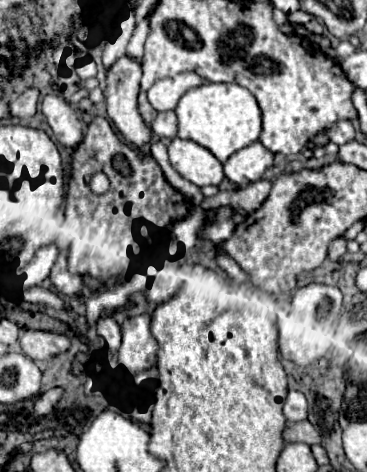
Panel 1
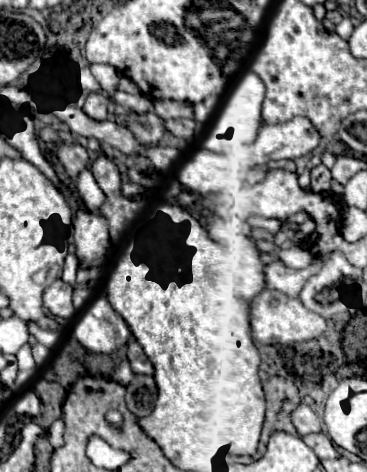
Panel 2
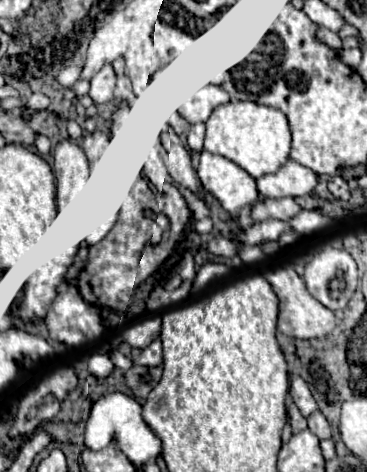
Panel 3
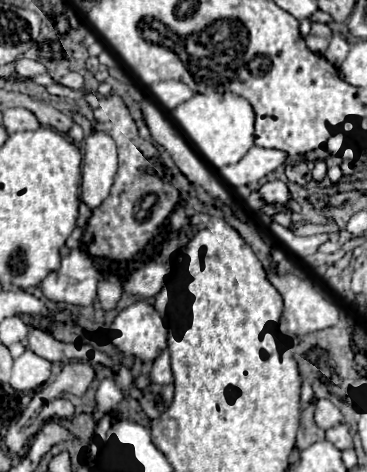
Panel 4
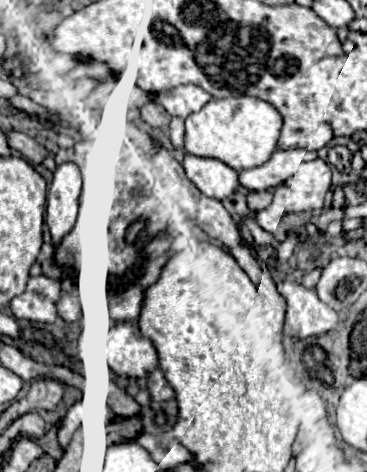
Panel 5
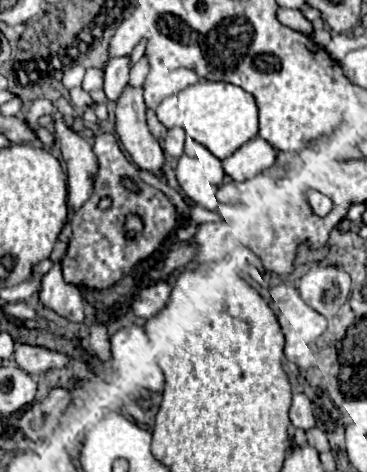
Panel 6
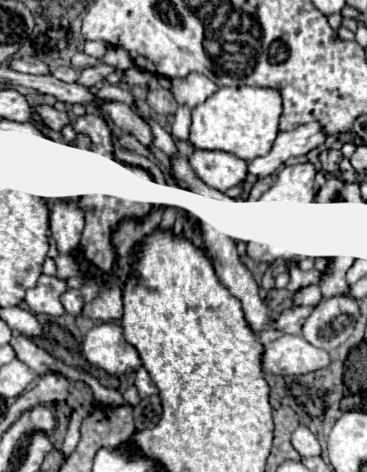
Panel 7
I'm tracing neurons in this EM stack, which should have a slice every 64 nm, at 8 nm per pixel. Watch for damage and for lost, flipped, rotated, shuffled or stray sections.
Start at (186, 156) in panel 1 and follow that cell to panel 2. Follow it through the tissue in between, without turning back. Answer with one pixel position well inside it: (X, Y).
(200, 171)

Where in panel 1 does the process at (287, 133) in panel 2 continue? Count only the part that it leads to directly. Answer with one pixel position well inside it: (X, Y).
(246, 166)

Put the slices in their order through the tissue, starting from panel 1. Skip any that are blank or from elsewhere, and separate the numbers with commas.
1, 6, 3, 4, 5, 7, 2

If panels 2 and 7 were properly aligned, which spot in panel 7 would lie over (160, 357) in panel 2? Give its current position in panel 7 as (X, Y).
(168, 378)

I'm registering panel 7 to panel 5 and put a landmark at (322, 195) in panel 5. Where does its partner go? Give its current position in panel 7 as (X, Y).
(312, 191)

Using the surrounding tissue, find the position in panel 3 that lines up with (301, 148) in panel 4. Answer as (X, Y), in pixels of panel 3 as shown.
(343, 168)

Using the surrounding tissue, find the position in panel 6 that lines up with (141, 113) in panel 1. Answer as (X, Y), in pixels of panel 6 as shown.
(148, 131)

